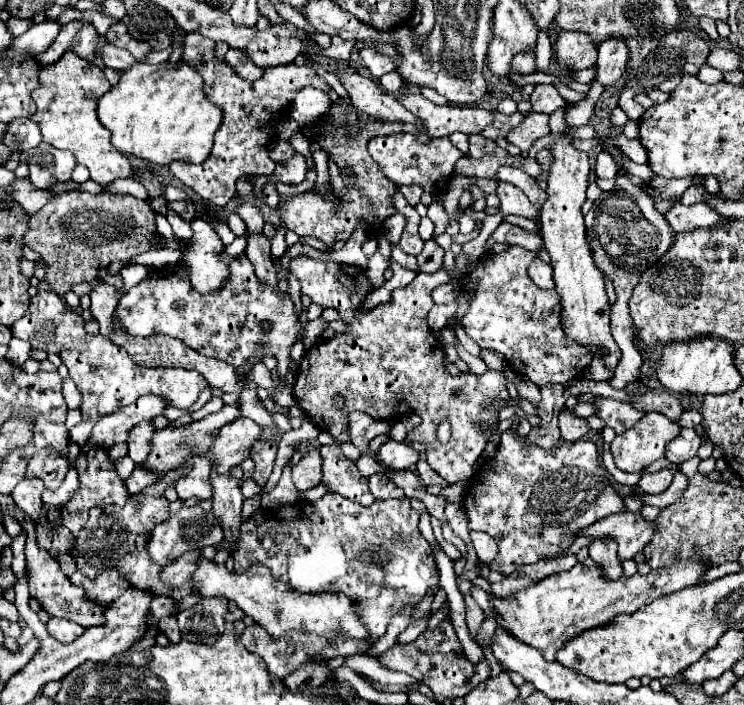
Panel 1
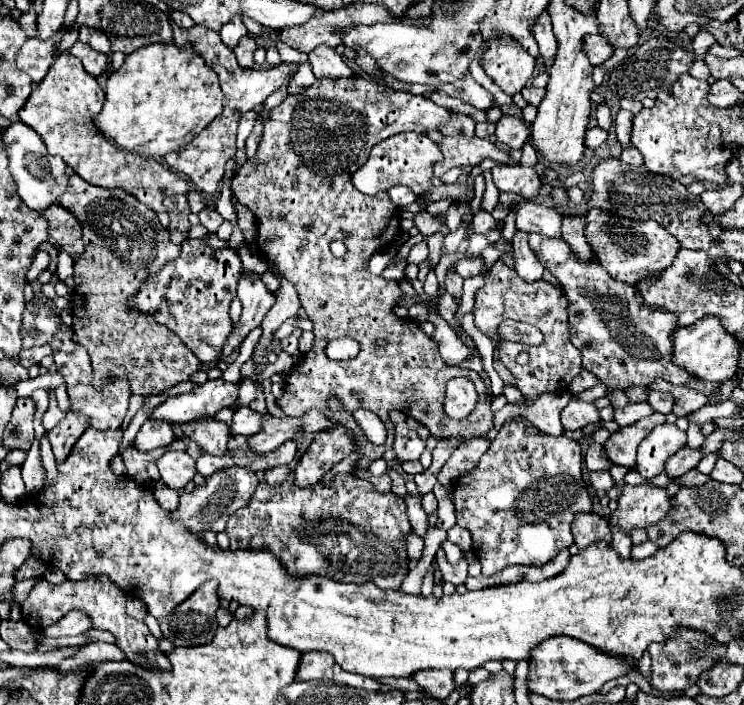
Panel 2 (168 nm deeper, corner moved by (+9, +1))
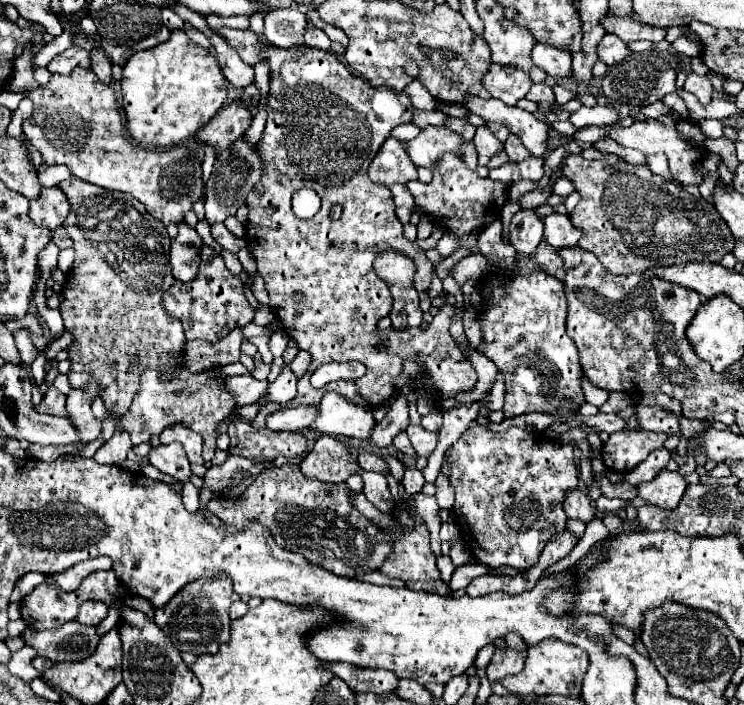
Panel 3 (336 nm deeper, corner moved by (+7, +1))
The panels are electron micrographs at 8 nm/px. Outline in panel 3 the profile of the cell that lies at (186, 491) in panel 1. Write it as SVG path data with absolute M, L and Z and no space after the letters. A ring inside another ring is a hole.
M171 443L171 445L159 445L153 447L149 453L149 461L151 465L155 465L161 473L171 475L175 481L187 483L191 477L191 469L189 469L189 459L183 451L183 447L179 443Z

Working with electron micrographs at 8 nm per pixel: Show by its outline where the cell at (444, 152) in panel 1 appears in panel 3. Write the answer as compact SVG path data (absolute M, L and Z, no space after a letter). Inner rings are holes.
M389 137L381 145L379 153L369 165L369 179L387 187L395 183L405 185L407 181L417 179L417 167L411 163L411 157L407 155L403 141Z

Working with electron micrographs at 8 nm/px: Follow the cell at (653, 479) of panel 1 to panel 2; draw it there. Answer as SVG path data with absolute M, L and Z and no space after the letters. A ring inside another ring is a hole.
M685 445L685 447L681 447L681 449L665 463L665 465L667 465L665 471L667 471L669 477L681 477L681 475L685 475L687 471L695 469L703 457L705 457L705 455L703 455L701 447L699 447L699 449L691 449L689 445Z

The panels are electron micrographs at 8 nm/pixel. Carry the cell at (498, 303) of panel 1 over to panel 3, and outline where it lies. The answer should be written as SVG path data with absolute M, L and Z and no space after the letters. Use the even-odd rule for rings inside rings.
M533 271L529 275L515 275L505 279L501 287L491 289L489 309L481 313L483 343L477 351L485 353L499 369L505 371L507 395L503 413L505 417L523 415L529 411L555 413L563 399L583 403L581 393L581 365L575 343L565 333L567 299L563 283L545 271ZM505 293L505 295L503 295ZM523 337L523 341L519 341ZM527 365L537 369L539 379L515 379L515 369Z

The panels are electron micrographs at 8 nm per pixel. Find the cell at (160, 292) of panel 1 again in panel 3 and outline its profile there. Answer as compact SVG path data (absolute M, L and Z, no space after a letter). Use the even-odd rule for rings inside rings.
M207 245L201 247L201 265L189 283L179 283L175 281L165 293L163 293L163 309L169 315L175 315L185 329L185 337L189 341L207 341L207 343L217 343L223 339L231 329L251 323L255 311L251 309L245 293L243 293L243 283L237 275L233 275L223 259L219 255L209 257L207 255Z

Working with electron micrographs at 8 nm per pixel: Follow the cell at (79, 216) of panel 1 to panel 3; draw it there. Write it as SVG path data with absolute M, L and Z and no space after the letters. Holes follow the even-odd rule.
M57 227L57 229L53 231L53 243L55 243L59 249L67 249L67 247L73 245L73 243L71 243L71 237L69 237L67 231L65 231L65 227Z

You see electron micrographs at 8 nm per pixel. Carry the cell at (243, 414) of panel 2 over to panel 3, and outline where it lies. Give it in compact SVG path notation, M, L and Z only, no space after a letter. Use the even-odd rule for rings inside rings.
M283 407L267 415L269 431L303 431L311 421L317 407Z

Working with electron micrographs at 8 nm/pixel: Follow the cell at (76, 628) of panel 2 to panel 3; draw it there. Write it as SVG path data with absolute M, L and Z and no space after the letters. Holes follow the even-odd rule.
M87 601L83 607L79 607L79 613L75 617L77 623L83 623L87 627L95 627L99 621L107 617L107 605L101 601Z

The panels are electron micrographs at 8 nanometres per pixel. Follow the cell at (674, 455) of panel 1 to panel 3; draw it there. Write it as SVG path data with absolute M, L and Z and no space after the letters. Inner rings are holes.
M661 447L661 449L655 449L651 451L651 455L639 463L639 467L635 467L635 471L629 471L623 481L631 483L631 485L637 485L637 483L645 483L645 481L651 481L667 463L669 463L671 455L667 451L667 447Z

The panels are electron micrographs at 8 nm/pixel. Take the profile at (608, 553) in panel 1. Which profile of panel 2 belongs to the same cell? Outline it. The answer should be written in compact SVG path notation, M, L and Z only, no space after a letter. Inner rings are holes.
M593 511L577 513L571 527L573 527L571 531L573 531L573 537L575 537L575 545L579 549L585 549L585 547L593 545L597 539L611 541L609 523L603 517L599 517L597 513L593 513Z

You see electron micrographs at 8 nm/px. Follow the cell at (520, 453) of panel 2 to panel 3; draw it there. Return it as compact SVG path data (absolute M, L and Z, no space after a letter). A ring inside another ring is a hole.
M475 425L469 427L449 451L445 451L445 463L451 469L449 481L455 489L453 515L459 523L463 541L475 559L489 569L497 571L501 567L513 567L523 571L533 567L551 537L567 529L563 499L567 491L577 489L579 481L571 445L543 439L541 433L531 433L521 427L509 427L507 431L493 433L483 425Z

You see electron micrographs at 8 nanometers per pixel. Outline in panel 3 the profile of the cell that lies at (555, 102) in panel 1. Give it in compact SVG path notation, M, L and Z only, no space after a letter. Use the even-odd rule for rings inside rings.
M537 83L537 85L533 85L533 87L529 89L527 99L529 99L529 101L535 101L535 103L537 103L537 101L549 101L549 103L553 103L553 101L555 101L555 95L553 95L553 91L551 91L549 85Z

